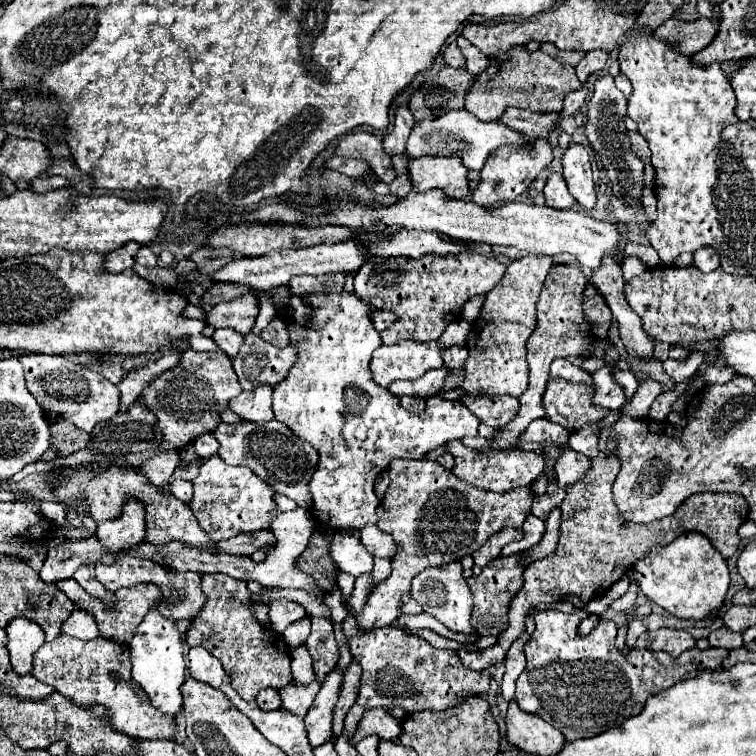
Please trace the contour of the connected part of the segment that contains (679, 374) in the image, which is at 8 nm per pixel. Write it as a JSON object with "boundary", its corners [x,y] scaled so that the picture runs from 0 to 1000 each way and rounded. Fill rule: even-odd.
{"boundary":[[[913,464],[913,470],[905,478],[881,475],[876,480],[876,485],[878,485],[878,493],[886,499],[886,504],[892,509],[899,509],[899,507],[905,507],[910,499],[915,499],[923,491],[923,485],[929,480],[929,472],[931,472],[929,464]]]}

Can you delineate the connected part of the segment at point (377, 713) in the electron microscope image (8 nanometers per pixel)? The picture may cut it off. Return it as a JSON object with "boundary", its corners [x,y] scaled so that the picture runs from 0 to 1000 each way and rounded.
{"boundary":[[[489,938],[487,943],[481,943],[468,975],[466,975],[466,983],[476,980],[479,975],[484,975],[487,970],[497,970],[503,978],[508,980],[521,980],[529,970],[529,954],[524,954],[521,948],[516,948],[508,938]]]}

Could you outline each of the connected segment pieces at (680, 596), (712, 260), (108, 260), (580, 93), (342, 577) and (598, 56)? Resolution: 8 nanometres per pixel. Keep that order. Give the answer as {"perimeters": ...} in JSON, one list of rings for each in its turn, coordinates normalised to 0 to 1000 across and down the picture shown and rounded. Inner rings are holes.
{"perimeters":[[[[902,705],[881,724],[862,724],[833,758],[862,798],[899,819],[934,819],[942,806],[958,798],[966,771],[960,739],[929,705]]],[[[929,327],[929,329],[923,329],[923,332],[918,335],[918,351],[921,351],[926,358],[937,361],[937,358],[944,358],[944,356],[952,353],[952,340],[950,340],[947,329],[942,329],[942,327]]],[[[169,319],[164,327],[138,337],[138,356],[143,356],[143,361],[159,361],[169,353],[175,353],[180,348],[180,335],[183,335],[185,324],[180,319]]],[[[772,112],[772,115],[767,115],[767,118],[762,118],[762,120],[754,120],[754,123],[749,126],[746,144],[743,144],[741,155],[749,155],[749,152],[762,149],[762,147],[772,139],[772,134],[775,134],[775,131],[778,131],[778,115],[775,115],[775,112]]],[[[447,758],[447,776],[450,776],[450,782],[452,782],[452,787],[455,787],[455,795],[460,795],[460,790],[466,787],[466,779],[468,779],[468,763],[466,761],[460,761],[460,758]]],[[[794,65],[780,67],[780,70],[762,86],[762,99],[765,99],[767,110],[775,110],[783,97],[796,94],[796,91],[802,89],[802,78],[804,78],[804,73],[802,73],[799,67],[794,67]]]]}

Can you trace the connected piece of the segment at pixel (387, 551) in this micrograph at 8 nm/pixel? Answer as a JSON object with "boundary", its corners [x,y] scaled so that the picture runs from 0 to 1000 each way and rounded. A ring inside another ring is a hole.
{"boundary":[[[484,694],[476,702],[476,716],[487,726],[487,731],[493,737],[512,738],[517,741],[524,731],[524,720],[517,708],[505,705],[497,694]]]}

